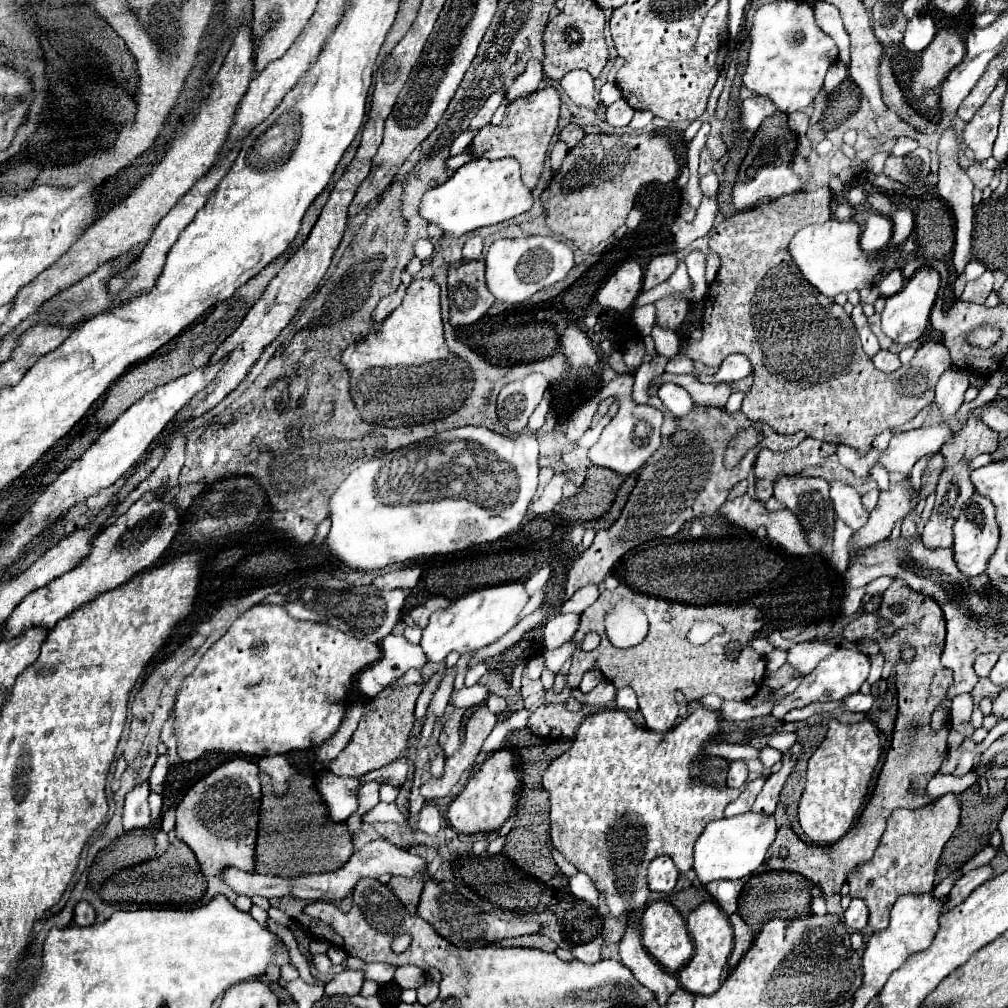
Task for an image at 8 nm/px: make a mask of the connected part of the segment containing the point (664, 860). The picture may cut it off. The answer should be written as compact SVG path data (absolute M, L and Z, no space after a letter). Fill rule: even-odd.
M658 856L650 862L648 868L648 886L650 890L662 890L662 892L670 892L676 886L680 872L674 864L674 860L670 856Z

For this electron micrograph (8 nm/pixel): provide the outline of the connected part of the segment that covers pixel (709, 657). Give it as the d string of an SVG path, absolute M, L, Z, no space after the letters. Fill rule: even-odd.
M620 584L612 592L610 590L602 592L600 598L582 612L580 628L574 634L574 640L580 644L590 630L596 630L600 636L600 646L590 652L576 648L572 656L572 668L568 672L568 682L572 688L576 688L586 670L594 668L596 662L604 662L606 680L610 680L616 688L626 684L634 688L646 727L656 732L666 732L676 724L676 718L679 716L679 705L674 700L676 690L684 690L688 700L700 700L702 696L718 694L720 698L734 700L734 702L744 702L760 690L766 662L764 656L756 654L748 642L764 626L764 622L766 622L766 612L756 606L744 604L744 606L696 608L680 602L650 598L632 592L628 586ZM618 600L638 602L650 622L650 632L646 640L642 640L642 644L636 644L634 648L616 648L608 640L604 620ZM728 642L740 644L740 652L732 660L726 654Z

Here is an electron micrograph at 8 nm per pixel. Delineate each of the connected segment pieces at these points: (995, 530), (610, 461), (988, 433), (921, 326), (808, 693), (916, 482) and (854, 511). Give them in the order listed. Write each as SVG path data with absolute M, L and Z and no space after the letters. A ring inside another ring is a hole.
M976 492L964 504L960 518L954 524L954 546L952 546L952 550L954 550L954 560L962 568L962 572L966 572L970 576L982 574L986 570L986 562L990 562L994 548L998 546L998 536L1000 536L1000 528L998 528L998 522L996 522L994 506L988 498L984 498Z
M630 396L620 398L620 408L616 416L602 430L600 440L590 448L588 458L592 460L592 464L604 466L618 474L632 474L660 446L660 426L662 426L662 412L658 408L652 408L648 404L636 404Z
M970 416L964 428L960 432L954 432L954 440L946 442L940 452L946 458L946 466L950 466L960 460L972 460L984 452L992 454L996 448L998 448L998 432L988 428L976 416Z
M930 267L921 269L923 270L918 270L904 284L904 288L898 294L886 298L886 308L882 312L882 330L884 330L886 336L890 336L898 344L910 344L910 342L914 342L922 336L922 332L928 326L932 304L934 304L937 297L940 287L940 275Z
M838 648L836 654L830 654L826 656L824 660L818 662L818 666L802 676L802 682L800 686L790 694L786 696L784 700L780 700L774 710L772 710L772 716L778 720L782 720L788 710L792 708L798 708L798 706L806 706L810 702L830 702L830 700L840 700L848 694L854 694L860 690L860 686L864 684L866 676L868 676L868 670L870 670L870 662L868 662L868 656L856 648L850 648L850 650L844 650L844 648Z
M929 454L922 457L911 470L911 482L915 494L920 494L922 470L925 469L926 465L928 464L929 460L933 457L933 455L934 454Z
M832 482L830 498L832 498L832 504L834 504L836 516L846 526L850 526L852 530L858 530L860 528L860 514L864 512L862 502L860 502L860 494L852 486Z

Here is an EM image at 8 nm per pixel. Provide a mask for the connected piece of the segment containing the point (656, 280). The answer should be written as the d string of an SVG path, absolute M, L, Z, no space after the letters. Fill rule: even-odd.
M662 254L662 256L656 256L648 268L646 268L646 274L644 274L644 290L650 290L654 286L658 286L660 282L664 282L666 278L672 276L672 272L676 270L678 266L678 258L674 254Z

